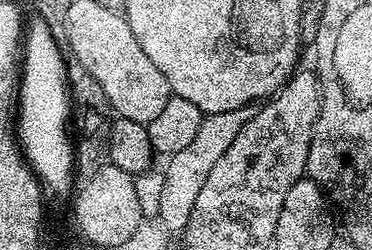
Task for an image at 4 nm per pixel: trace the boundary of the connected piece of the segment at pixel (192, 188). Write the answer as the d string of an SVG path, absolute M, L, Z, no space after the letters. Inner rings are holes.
M248 104L222 113L205 114L196 136L188 146L167 158L166 169L163 168L162 171L164 179L158 213L159 222L166 231L183 232L189 223L190 213L193 212L199 190L202 189L206 177L210 175L211 169L214 169L215 162L226 153L235 137L238 137L238 133L245 128L246 123L254 119L257 110L255 104Z

